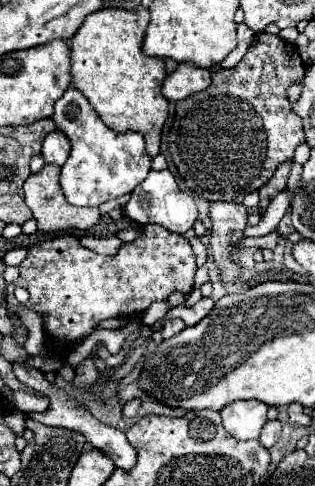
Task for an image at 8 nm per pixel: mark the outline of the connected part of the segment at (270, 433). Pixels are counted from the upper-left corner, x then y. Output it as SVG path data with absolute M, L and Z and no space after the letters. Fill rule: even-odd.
M276 419L276 421L266 421L266 425L262 427L262 433L260 433L260 439L258 439L258 441L260 441L266 449L270 449L270 447L278 441L280 429L282 429L282 425L280 425L278 419Z

